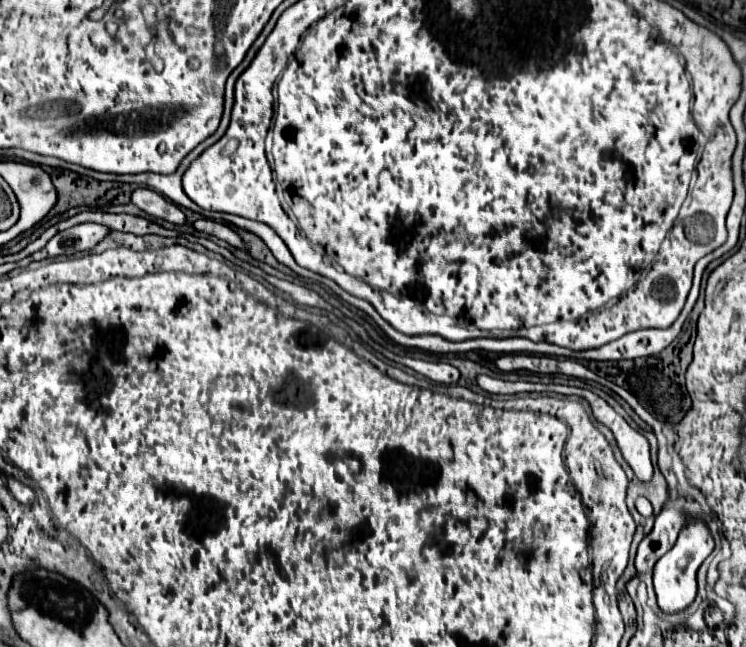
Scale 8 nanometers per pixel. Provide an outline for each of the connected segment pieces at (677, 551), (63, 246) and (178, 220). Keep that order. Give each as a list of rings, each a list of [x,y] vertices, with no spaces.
[[[690,520],[684,526],[684,532],[680,532],[676,546],[668,554],[664,554],[656,562],[656,568],[654,568],[654,590],[658,596],[658,606],[664,612],[678,612],[694,602],[694,598],[696,598],[696,572],[712,550],[714,550],[714,540],[712,540],[706,524],[700,520]]]
[[[78,224],[64,232],[58,232],[44,250],[50,258],[62,256],[62,254],[72,256],[76,252],[92,250],[100,240],[104,240],[108,236],[108,232],[110,232],[110,228],[102,226],[102,224]]]
[[[150,188],[134,190],[132,192],[132,202],[140,210],[144,210],[146,214],[150,214],[154,218],[164,218],[164,220],[168,220],[172,224],[184,224],[184,212],[176,204],[168,202],[162,194],[158,194],[158,192],[150,190]]]

